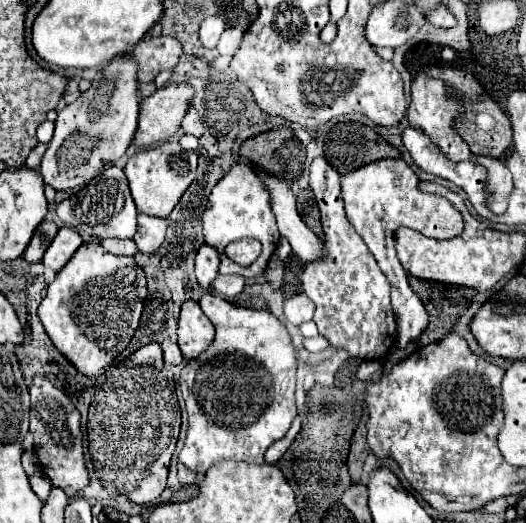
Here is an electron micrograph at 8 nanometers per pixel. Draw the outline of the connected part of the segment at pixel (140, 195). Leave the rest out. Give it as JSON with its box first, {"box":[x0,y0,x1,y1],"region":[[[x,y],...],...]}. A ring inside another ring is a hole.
{"box":[125,142,197,218],"region":[[[163,142],[155,148],[139,150],[135,152],[125,166],[125,174],[131,186],[131,194],[135,200],[135,206],[139,212],[147,216],[159,216],[167,218],[183,192],[189,188],[189,184],[195,178],[197,168],[197,152],[183,150],[177,142]]]}

